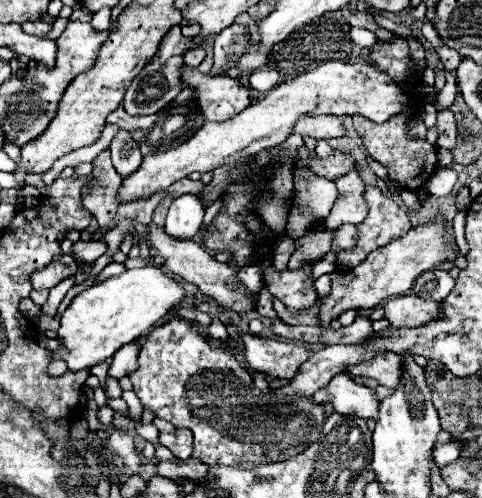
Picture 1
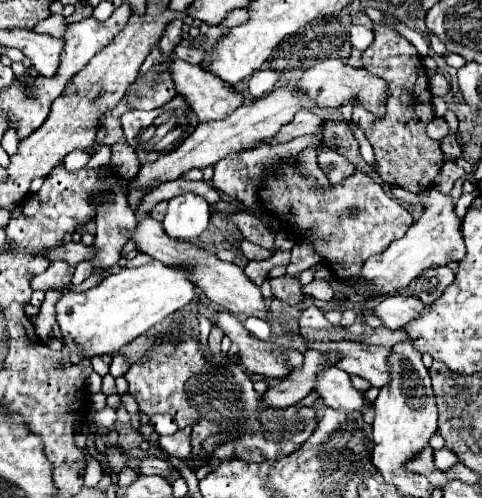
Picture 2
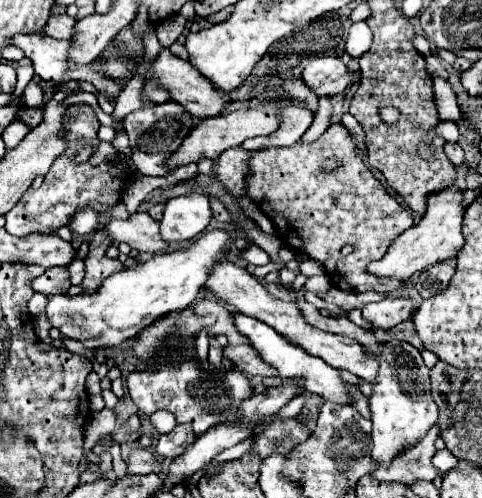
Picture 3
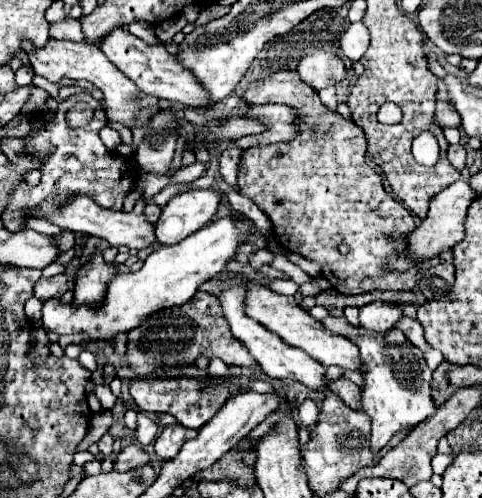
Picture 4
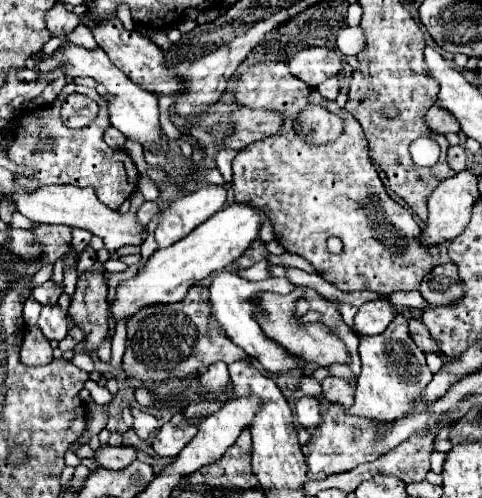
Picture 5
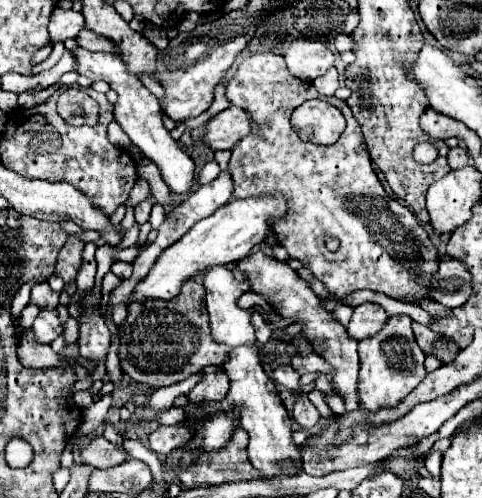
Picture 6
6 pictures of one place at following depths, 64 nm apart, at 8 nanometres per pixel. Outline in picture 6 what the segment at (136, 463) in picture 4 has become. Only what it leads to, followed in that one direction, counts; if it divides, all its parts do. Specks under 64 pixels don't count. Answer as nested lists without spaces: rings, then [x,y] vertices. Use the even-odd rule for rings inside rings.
[[[98,436],[86,450],[82,450],[80,458],[84,464],[90,464],[94,468],[112,468],[124,464],[128,460],[128,452],[122,446],[110,444],[104,436]]]

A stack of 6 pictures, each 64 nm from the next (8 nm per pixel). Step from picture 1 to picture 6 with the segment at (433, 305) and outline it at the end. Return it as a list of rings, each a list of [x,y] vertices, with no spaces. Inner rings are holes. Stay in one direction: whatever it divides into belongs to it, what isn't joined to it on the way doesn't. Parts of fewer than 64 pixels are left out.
[[[366,302],[366,304],[360,304],[360,306],[354,308],[352,320],[346,328],[348,328],[348,334],[354,340],[364,340],[364,338],[380,332],[380,328],[386,322],[388,322],[388,314],[384,312],[384,308],[378,306],[378,304]]]

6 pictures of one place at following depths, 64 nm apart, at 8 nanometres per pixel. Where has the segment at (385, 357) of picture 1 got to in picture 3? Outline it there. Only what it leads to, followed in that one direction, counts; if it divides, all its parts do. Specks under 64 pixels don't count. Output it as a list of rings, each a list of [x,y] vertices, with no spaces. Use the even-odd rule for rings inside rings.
[[[224,260],[224,264],[216,264],[216,272],[212,272],[212,276],[208,278],[208,284],[204,284],[204,288],[208,288],[212,294],[216,294],[218,300],[228,304],[236,312],[242,312],[246,316],[266,322],[268,326],[278,330],[278,334],[290,338],[294,344],[300,344],[308,354],[322,358],[326,364],[332,364],[332,368],[348,370],[370,384],[372,384],[372,380],[376,380],[376,368],[378,368],[376,356],[368,356],[368,352],[364,352],[364,346],[360,342],[308,326],[304,322],[302,312],[298,310],[298,306],[294,302],[284,302],[284,300],[272,298],[270,292],[258,282],[258,278],[254,278],[246,272],[246,268],[240,268],[232,262]]]

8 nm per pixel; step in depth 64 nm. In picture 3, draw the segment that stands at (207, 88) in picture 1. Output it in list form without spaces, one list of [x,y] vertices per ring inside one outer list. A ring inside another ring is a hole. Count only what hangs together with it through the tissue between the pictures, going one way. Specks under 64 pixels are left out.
[[[164,48],[158,56],[158,60],[152,64],[152,68],[148,70],[148,76],[152,80],[156,80],[158,84],[162,84],[168,92],[170,98],[180,102],[192,116],[196,118],[212,118],[222,114],[224,106],[232,100],[236,100],[236,96],[228,94],[228,96],[220,96],[220,92],[216,92],[216,88],[212,88],[212,84],[208,84],[208,80],[204,80],[204,76],[200,76],[200,72],[196,72],[196,68],[192,68],[192,64],[188,64],[186,60],[176,58],[168,48]]]

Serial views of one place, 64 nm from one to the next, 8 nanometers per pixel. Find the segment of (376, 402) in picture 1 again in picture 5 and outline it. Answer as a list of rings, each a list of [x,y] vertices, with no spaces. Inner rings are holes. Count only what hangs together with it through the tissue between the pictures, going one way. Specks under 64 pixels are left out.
[[[218,272],[212,276],[212,284],[210,284],[210,306],[212,306],[212,314],[214,318],[222,324],[222,328],[226,330],[228,338],[238,344],[240,348],[246,350],[248,356],[256,358],[262,368],[270,374],[288,374],[292,370],[304,370],[308,366],[308,362],[300,362],[298,356],[290,354],[286,348],[280,348],[274,340],[270,340],[262,328],[258,326],[258,322],[252,318],[252,304],[248,304],[250,296],[259,291],[271,291],[282,295],[289,294],[293,291],[294,286],[286,278],[268,278],[262,281],[250,281],[230,274],[230,272]]]

